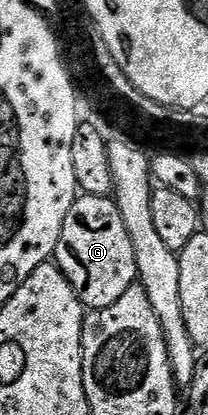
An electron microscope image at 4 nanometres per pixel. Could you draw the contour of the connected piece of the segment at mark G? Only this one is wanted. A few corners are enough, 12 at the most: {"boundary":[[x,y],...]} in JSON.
{"boundary":[[77,194],[54,262],[85,308],[137,282],[115,198]]}

